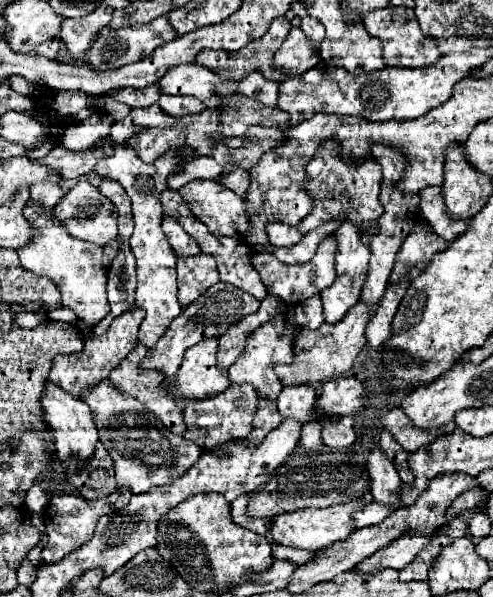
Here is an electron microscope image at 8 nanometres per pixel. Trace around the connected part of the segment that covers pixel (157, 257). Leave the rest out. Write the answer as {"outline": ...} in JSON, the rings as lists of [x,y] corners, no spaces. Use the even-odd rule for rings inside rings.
{"outline":[[[116,149],[112,155],[108,155],[102,161],[102,173],[100,177],[118,181],[128,197],[132,199],[132,213],[134,213],[134,233],[130,237],[130,249],[136,257],[136,273],[138,273],[138,287],[136,287],[136,305],[146,311],[146,317],[140,327],[138,341],[146,347],[154,347],[158,339],[164,335],[164,331],[170,327],[170,323],[182,313],[178,307],[178,285],[176,285],[176,255],[170,251],[170,245],[166,243],[166,235],[162,231],[162,205],[160,205],[160,193],[166,189],[166,177],[172,171],[172,167],[180,161],[180,155],[184,151],[172,149],[166,151],[160,159],[154,163],[140,161],[138,153],[134,149]]]}

